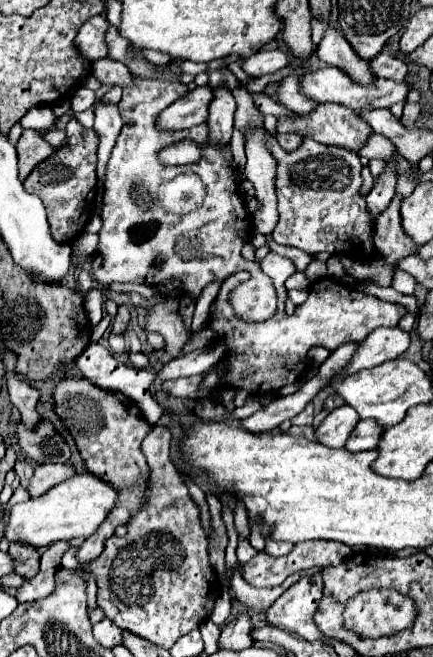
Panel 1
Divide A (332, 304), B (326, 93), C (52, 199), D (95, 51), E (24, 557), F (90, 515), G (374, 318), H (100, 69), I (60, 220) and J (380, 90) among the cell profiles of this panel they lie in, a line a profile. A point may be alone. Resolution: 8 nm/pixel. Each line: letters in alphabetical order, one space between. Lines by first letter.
A G
B J
C I
D
E
F
H

